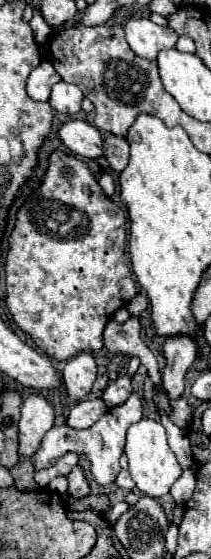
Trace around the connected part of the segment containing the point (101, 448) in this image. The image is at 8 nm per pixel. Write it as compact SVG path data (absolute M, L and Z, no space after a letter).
M132 393L126 403L118 405L118 407L112 407L106 415L102 415L92 427L88 429L72 429L68 425L60 425L60 427L52 427L44 439L42 439L42 445L40 449L34 453L32 457L32 463L34 463L34 469L46 469L50 465L56 463L58 457L66 455L66 453L76 453L76 455L86 455L88 461L90 461L90 473L94 477L94 481L98 485L110 485L114 483L118 471L120 471L120 455L124 451L124 441L126 441L126 431L132 423L140 421L142 419L142 401L140 401L140 395Z

